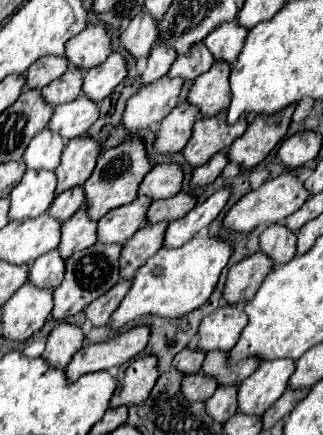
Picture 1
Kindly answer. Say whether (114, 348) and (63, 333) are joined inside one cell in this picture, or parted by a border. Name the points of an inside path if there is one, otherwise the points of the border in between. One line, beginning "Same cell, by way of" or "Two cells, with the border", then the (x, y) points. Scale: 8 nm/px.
Two cells, with the border (65, 369), (72, 361), (74, 354), (86, 342)

